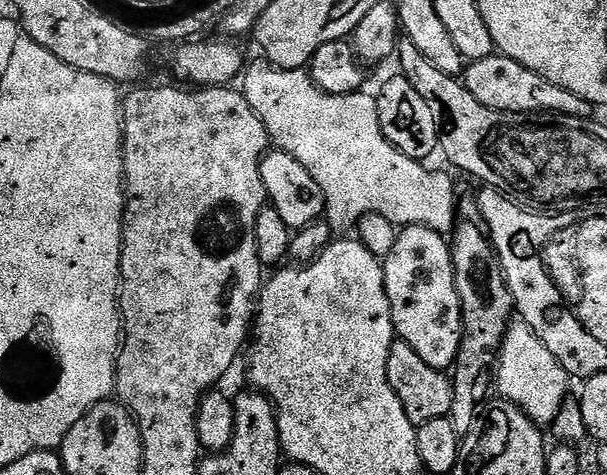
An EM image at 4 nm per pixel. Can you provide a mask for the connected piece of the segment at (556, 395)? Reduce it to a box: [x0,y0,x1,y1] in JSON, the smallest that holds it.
[493,322,569,426]

